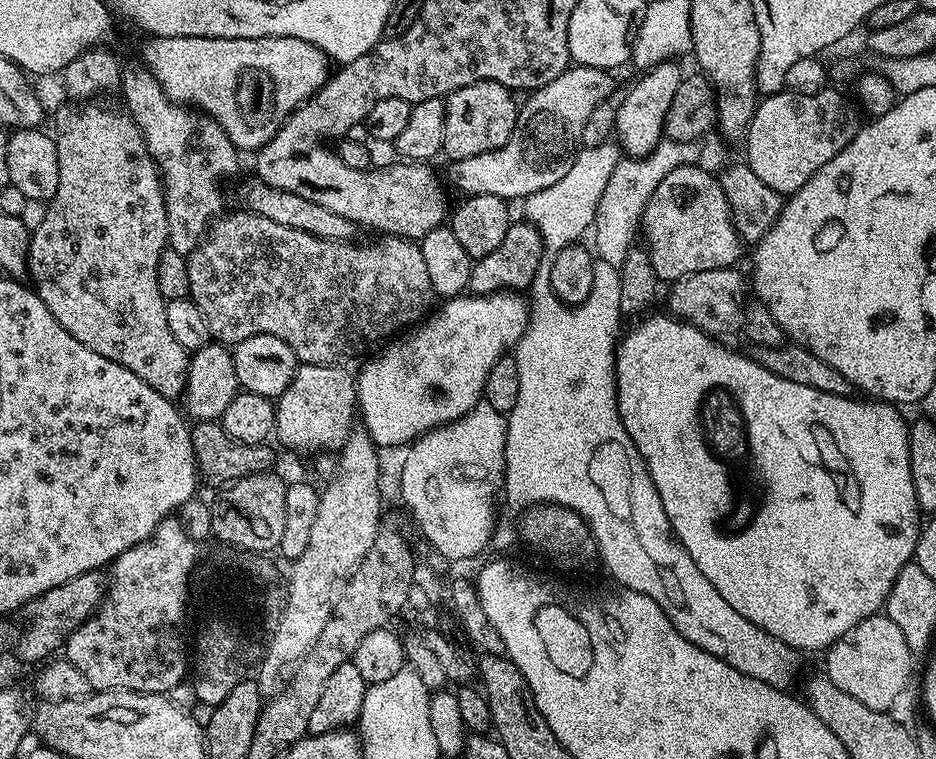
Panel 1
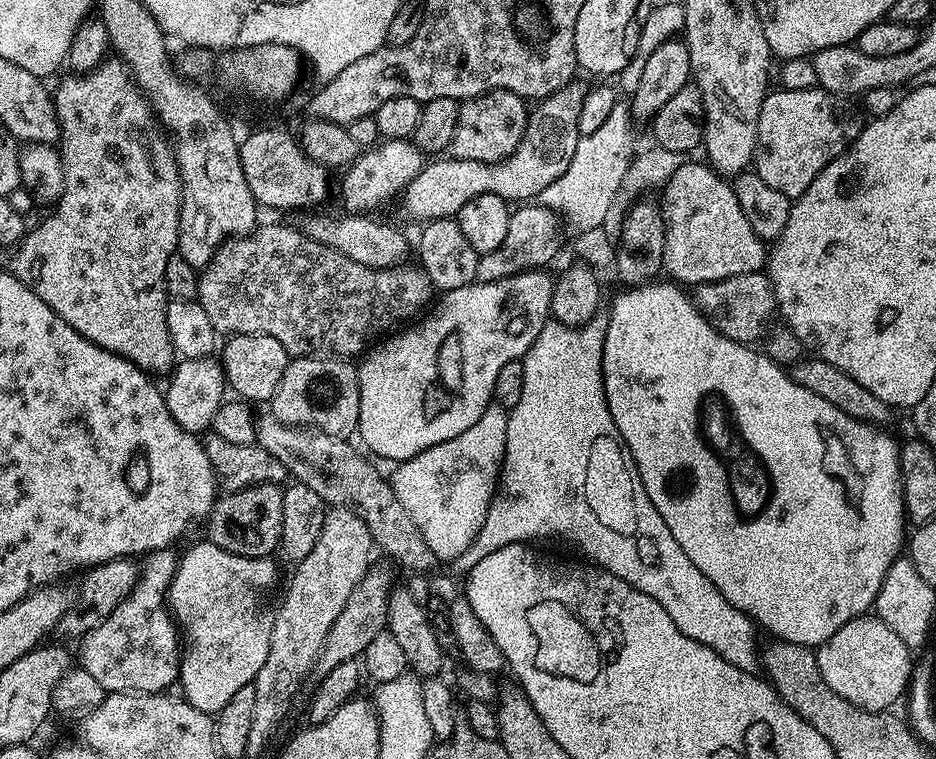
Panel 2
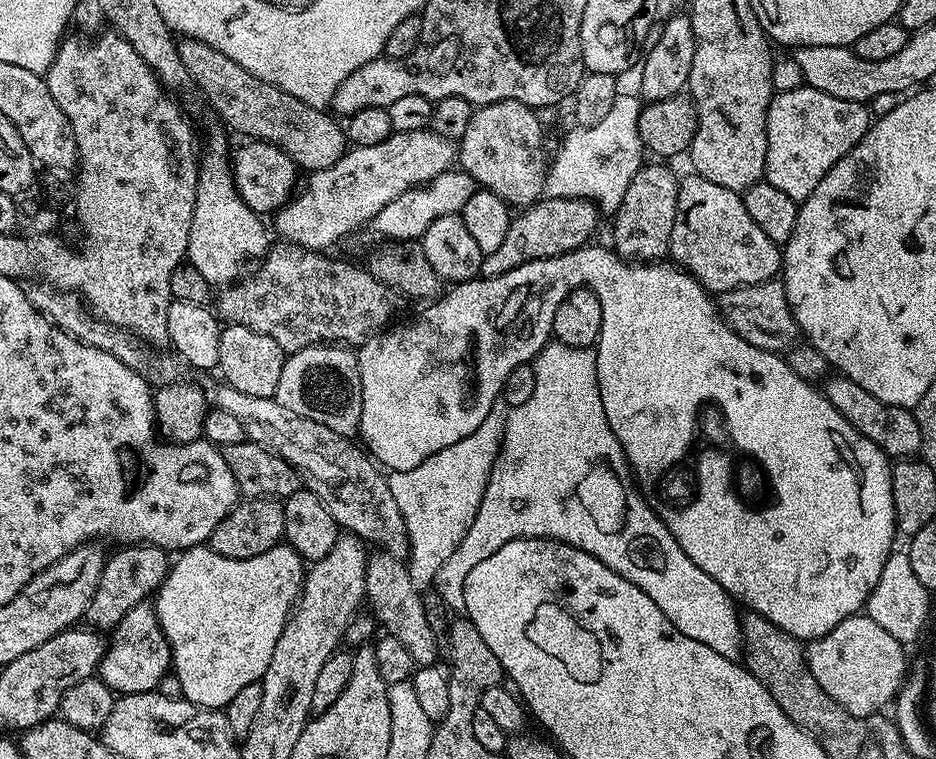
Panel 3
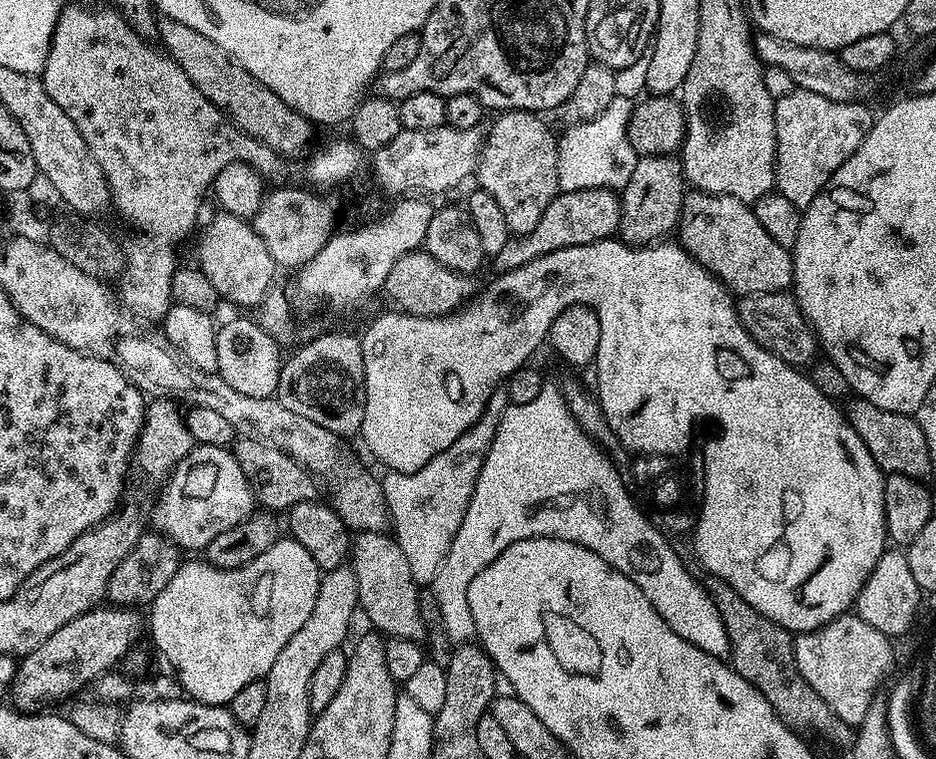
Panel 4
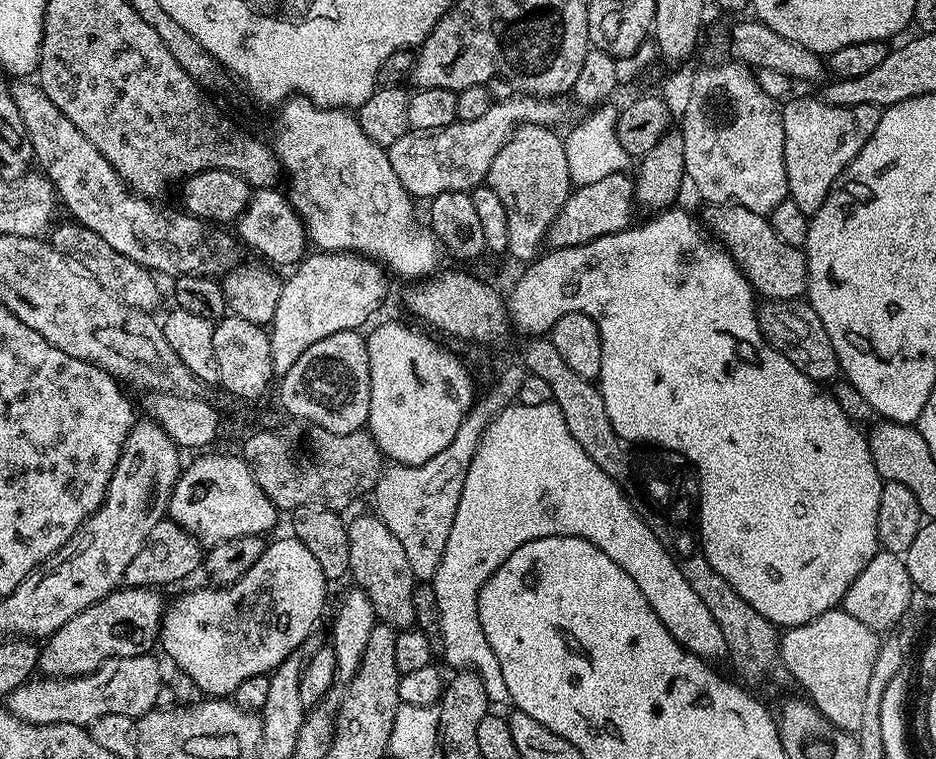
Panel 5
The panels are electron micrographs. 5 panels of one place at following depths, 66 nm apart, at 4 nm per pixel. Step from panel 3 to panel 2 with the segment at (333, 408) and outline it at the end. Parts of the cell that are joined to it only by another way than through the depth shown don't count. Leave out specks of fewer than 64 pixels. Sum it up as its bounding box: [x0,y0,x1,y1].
[270,354,360,437]

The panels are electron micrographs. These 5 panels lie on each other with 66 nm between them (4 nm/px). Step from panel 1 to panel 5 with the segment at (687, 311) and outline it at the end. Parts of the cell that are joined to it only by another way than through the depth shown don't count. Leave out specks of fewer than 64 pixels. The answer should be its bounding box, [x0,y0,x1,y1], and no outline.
[756,299,840,383]

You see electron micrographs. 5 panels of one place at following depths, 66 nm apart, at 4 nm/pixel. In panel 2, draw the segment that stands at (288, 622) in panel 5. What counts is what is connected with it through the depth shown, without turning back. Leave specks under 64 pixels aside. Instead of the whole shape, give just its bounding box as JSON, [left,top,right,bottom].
[168,538,276,714]

